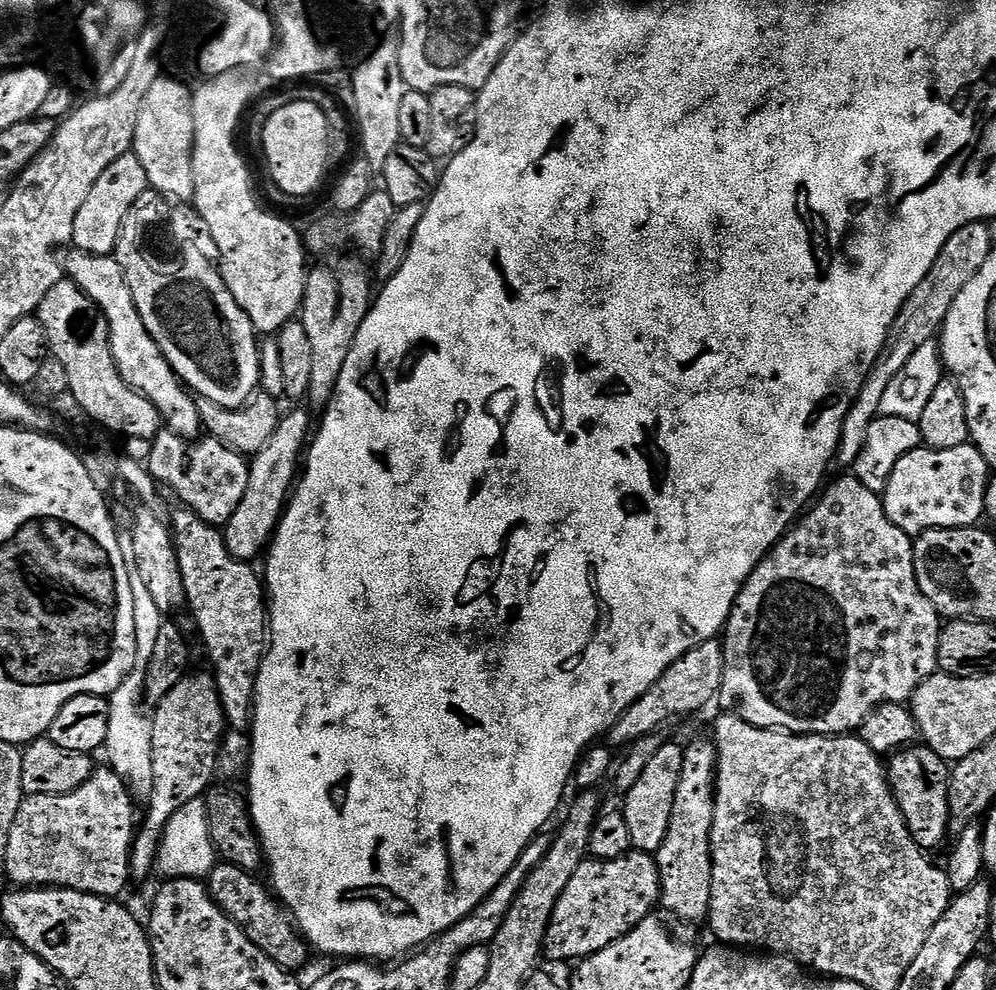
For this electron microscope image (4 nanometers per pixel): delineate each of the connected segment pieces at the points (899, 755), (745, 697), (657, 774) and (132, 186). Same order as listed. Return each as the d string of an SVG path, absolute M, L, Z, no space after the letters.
M905 746L887 761L888 785L892 787L892 793L898 802L898 810L902 810L902 818L910 830L910 838L914 838L914 842L919 848L923 848L925 853L932 854L935 848L943 849L944 839L949 839L950 836L948 830L948 819L952 816L948 801L950 764L938 754L934 754L934 750L930 750L927 746L916 747Z
M844 474L841 480L830 484L819 493L815 503L784 533L784 537L770 549L768 557L752 571L730 610L727 624L724 625L724 673L718 704L724 707L721 709L725 713L738 715L759 728L783 728L785 732L813 736L852 734L864 725L871 712L884 704L907 705L920 683L929 680L938 672L938 642L942 617L930 602L930 598L926 598L926 594L922 594L918 586L912 553L913 537L907 536L902 530L898 530L898 526L894 526L894 522L890 522L883 499L862 481L857 480L855 475Z
M666 742L650 758L646 770L639 776L634 790L624 797L622 811L626 818L626 827L630 829L632 848L638 852L655 854L666 838L666 830L670 826L670 814L674 810L674 793L678 791L678 778L682 778L682 762L684 761L685 745Z
M128 151L111 163L91 188L91 193L87 195L86 202L74 220L71 243L81 252L99 256L113 255L120 240L120 232L124 229L124 219L145 199L144 191L149 191L149 188L146 166L136 156L135 151Z

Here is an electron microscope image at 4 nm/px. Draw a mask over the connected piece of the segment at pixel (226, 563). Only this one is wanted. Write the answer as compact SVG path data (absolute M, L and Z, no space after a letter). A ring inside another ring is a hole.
M177 506L170 515L170 527L172 529L172 537L176 543L178 550L178 566L182 566L182 582L186 586L186 598L188 603L186 605L187 611L192 611L192 620L196 623L196 628L200 631L200 640L204 643L204 648L208 651L208 656L212 659L214 675L216 678L216 686L220 689L220 701L224 703L224 719L227 727L232 728L236 732L247 733L252 723L252 705L256 699L256 679L260 673L260 663L264 660L266 651L266 637L269 635L270 629L268 626L268 613L266 611L266 585L262 579L261 573L252 569L251 563L234 558L230 554L230 550L226 550L226 542L224 541L223 531L215 524L207 524L202 518L198 518L198 514L194 514L194 510Z

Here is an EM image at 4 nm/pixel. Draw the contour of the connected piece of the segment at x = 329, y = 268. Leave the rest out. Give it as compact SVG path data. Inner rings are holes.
M336 254L332 261L329 264L320 264L311 269L308 273L308 285L306 286L306 290L304 291L304 307L300 309L298 313L298 318L303 324L306 326L306 334L310 337L310 351L314 353L314 371L310 374L310 390L307 394L307 401L312 402L311 407L317 410L323 410L328 407L328 403L332 401L332 395L334 394L334 390L338 386L338 374L342 374L342 366L346 366L346 358L350 355L350 350L354 346L354 338L358 338L358 330L362 326L362 322L366 318L366 314L369 310L371 310L372 305L374 303L374 288L372 292L372 280L373 277L370 275L370 268L363 264L362 261L359 260L361 257L359 255L356 256L342 256L346 254Z

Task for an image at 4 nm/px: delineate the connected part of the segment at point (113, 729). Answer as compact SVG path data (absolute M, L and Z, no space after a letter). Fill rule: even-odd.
M137 666L110 694L110 730L106 730L104 748L108 752L107 763L122 777L124 783L137 797L147 798L154 790L154 762L152 761L152 716L144 713L143 667Z

